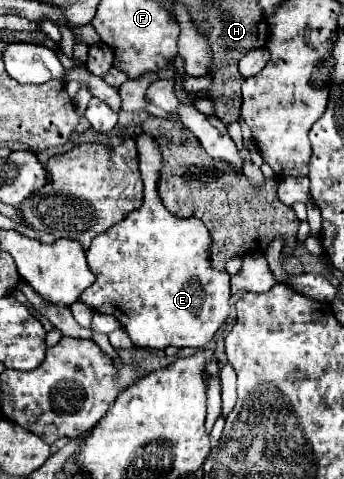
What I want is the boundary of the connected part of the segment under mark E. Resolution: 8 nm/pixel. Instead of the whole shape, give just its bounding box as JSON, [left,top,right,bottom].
[80,134,230,348]

